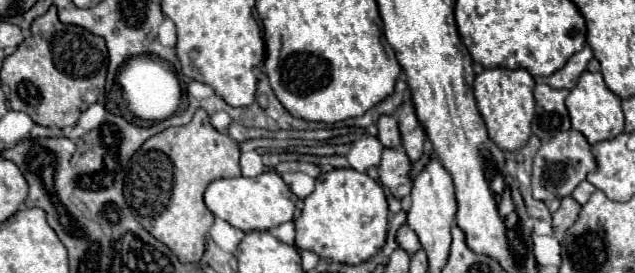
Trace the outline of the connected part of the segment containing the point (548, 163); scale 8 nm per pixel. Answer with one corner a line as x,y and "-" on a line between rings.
569,129
569,131
557,133
545,145
541,145
541,149
539,149
537,157
535,157
533,183
531,183
533,197
539,199
539,201
551,201
553,197
563,199
563,197
571,195
573,189
585,179
585,175
595,171
595,169
597,169
597,163
595,163
593,155
591,155
589,143
579,131

